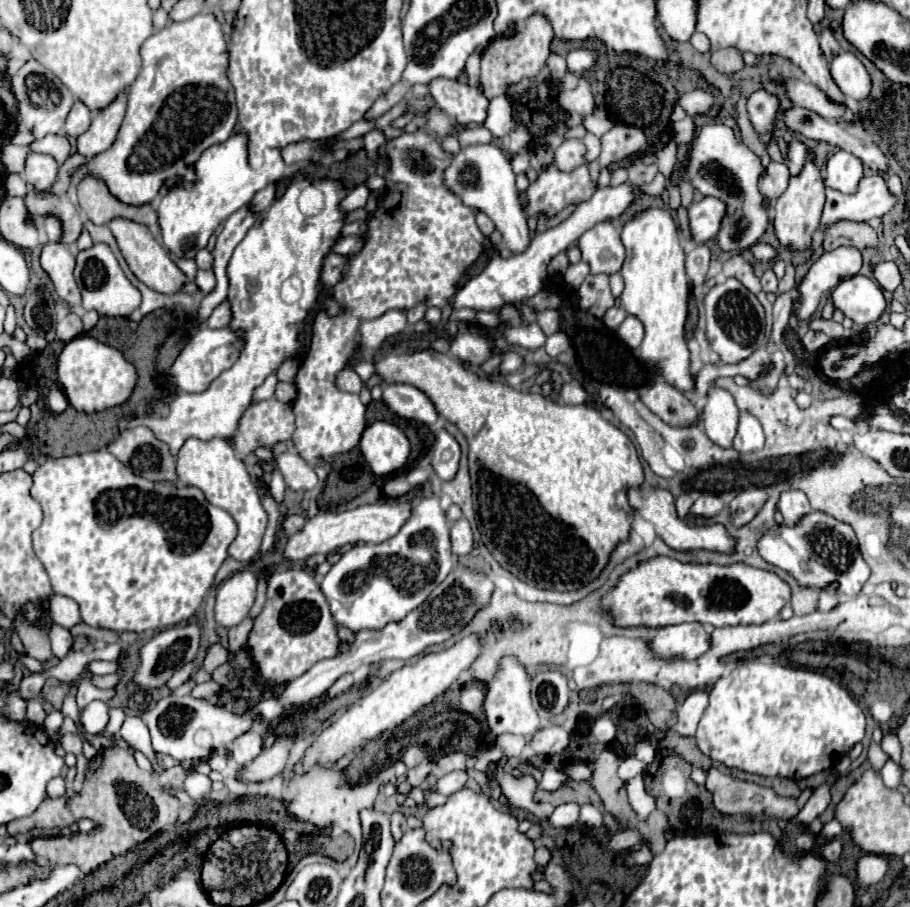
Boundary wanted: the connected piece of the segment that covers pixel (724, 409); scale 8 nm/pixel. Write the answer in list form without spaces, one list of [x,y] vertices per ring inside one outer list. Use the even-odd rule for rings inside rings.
[[[712,387],[704,407],[704,431],[718,447],[732,447],[738,427],[738,407],[732,395],[720,387]]]

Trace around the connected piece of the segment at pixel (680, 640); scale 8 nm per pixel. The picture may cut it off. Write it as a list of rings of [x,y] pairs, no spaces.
[[[678,623],[656,631],[650,641],[652,651],[658,657],[672,659],[696,659],[710,647],[710,635],[702,623]]]

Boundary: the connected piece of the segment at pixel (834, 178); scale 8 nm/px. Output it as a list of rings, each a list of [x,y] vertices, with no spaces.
[[[836,151],[826,163],[826,185],[840,193],[856,193],[862,175],[860,159],[848,151]]]

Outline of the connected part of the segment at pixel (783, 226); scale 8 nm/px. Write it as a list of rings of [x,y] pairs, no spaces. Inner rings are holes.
[[[806,161],[802,173],[796,177],[790,177],[788,189],[784,191],[784,195],[778,197],[778,201],[774,205],[774,211],[776,211],[774,231],[776,231],[780,245],[786,251],[804,251],[810,247],[812,235],[820,227],[822,207],[824,207],[824,183],[822,183],[820,169],[816,163]]]

